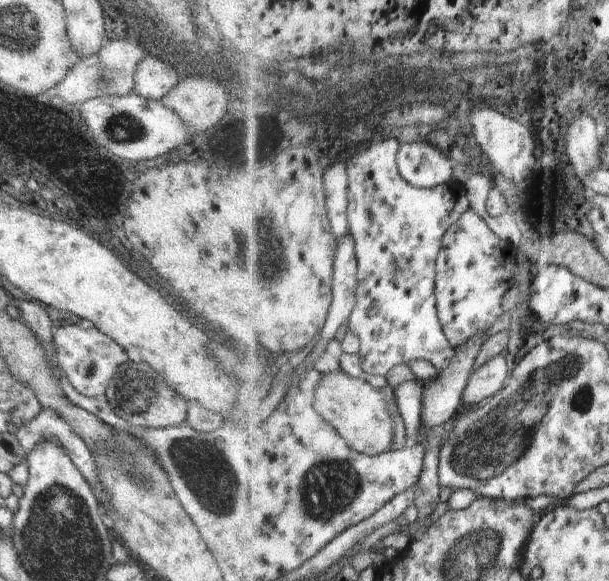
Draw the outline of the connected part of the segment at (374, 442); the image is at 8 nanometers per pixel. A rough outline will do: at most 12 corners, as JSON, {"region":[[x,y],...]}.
{"region":[[323,373],[316,408],[359,452],[393,448],[385,394]]}

